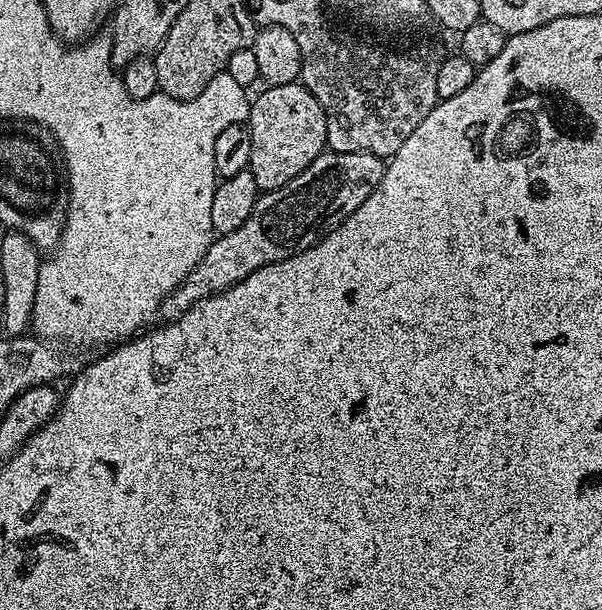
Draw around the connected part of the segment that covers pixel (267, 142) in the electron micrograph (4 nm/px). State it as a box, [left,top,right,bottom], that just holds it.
[247,81,327,191]

